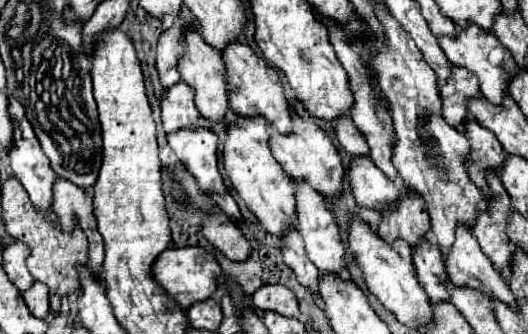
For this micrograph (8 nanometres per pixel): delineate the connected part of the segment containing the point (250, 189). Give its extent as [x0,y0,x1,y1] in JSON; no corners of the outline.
[224,116,296,236]

